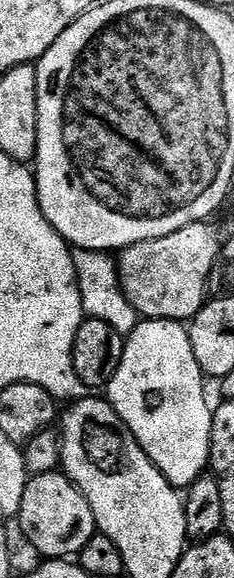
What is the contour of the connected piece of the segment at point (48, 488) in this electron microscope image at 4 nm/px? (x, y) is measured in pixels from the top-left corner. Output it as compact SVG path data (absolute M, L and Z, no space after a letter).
M60 470L26 478L16 518L21 522L26 541L49 561L65 561L80 556L87 541L91 541L97 531L91 505L87 505L83 493Z

